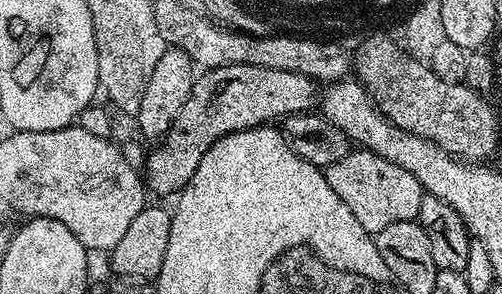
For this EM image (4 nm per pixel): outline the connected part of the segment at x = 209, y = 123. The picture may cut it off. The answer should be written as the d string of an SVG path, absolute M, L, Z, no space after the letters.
M224 65L203 70L195 78L184 109L176 113L168 133L155 146L159 147L145 156L145 186L158 195L173 196L181 192L192 173L196 173L200 157L225 135L278 121L274 119L282 121L292 115L313 112L319 103L319 84L300 73L264 69L260 65Z

